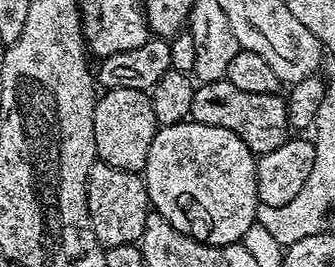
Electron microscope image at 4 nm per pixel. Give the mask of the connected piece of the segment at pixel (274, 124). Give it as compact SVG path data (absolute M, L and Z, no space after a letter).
M228 80L207 81L194 90L189 120L204 123L208 127L224 127L240 135L240 139L244 139L244 143L254 154L261 155L276 151L276 147L280 147L288 139L292 128L286 102L287 98L278 93L252 95L249 91L240 91L240 87L232 87Z

